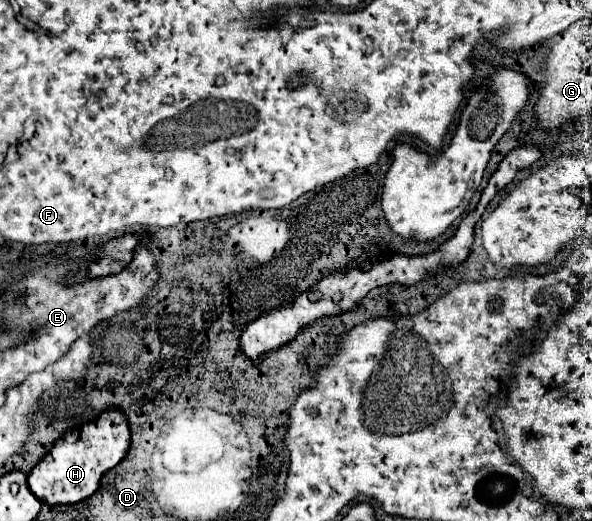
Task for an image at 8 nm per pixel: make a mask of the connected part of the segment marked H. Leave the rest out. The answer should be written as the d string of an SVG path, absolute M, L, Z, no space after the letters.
M116 407L106 409L98 415L98 419L74 429L66 431L48 455L36 463L36 467L28 473L28 485L32 493L48 505L66 505L66 503L78 503L88 499L100 485L102 475L116 467L128 453L130 447L130 429L128 419L124 413Z

